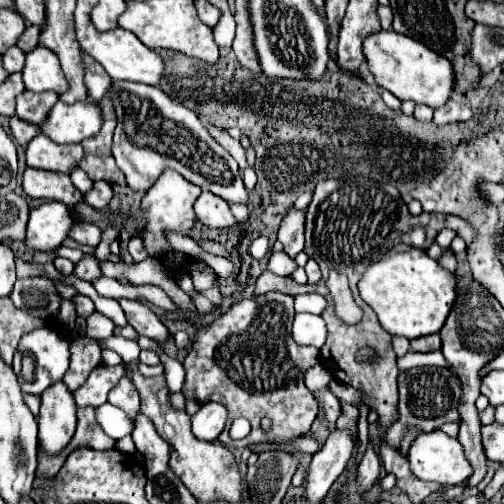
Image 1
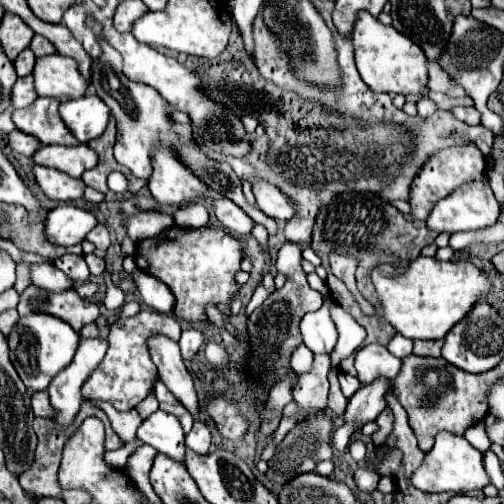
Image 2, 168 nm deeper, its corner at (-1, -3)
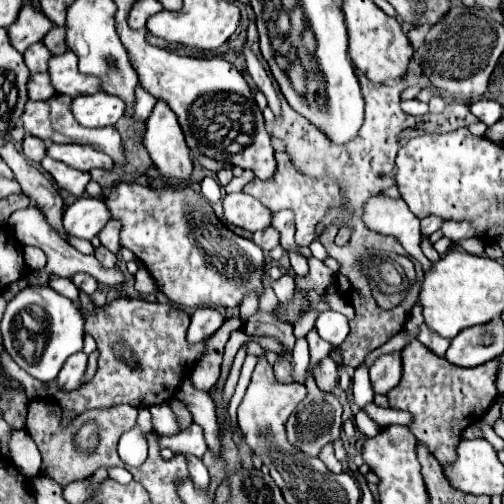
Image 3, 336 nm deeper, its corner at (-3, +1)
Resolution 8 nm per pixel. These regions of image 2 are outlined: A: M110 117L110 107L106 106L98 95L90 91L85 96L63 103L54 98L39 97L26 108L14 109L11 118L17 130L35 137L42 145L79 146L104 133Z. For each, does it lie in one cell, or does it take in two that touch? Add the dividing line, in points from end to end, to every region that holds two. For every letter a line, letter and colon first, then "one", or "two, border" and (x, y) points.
A: two, border (61, 103), (58, 106), (60, 118), (71, 133), (81, 142)

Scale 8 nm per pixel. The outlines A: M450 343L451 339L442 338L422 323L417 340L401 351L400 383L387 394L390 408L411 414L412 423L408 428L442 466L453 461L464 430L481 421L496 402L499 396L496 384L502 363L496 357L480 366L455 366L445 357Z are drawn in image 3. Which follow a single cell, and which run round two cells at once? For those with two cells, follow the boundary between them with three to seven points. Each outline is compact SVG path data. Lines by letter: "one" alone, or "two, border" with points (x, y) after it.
A: two, border (417, 340), (437, 355), (444, 357)

